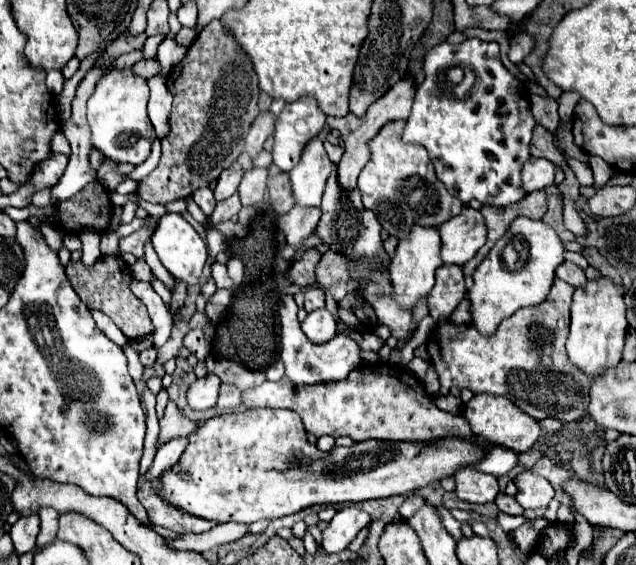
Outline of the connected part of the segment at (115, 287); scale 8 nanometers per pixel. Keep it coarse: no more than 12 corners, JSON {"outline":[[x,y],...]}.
{"outline":[[104,254],[70,260],[66,276],[90,310],[110,316],[128,340],[154,332],[130,290],[128,264]]}

